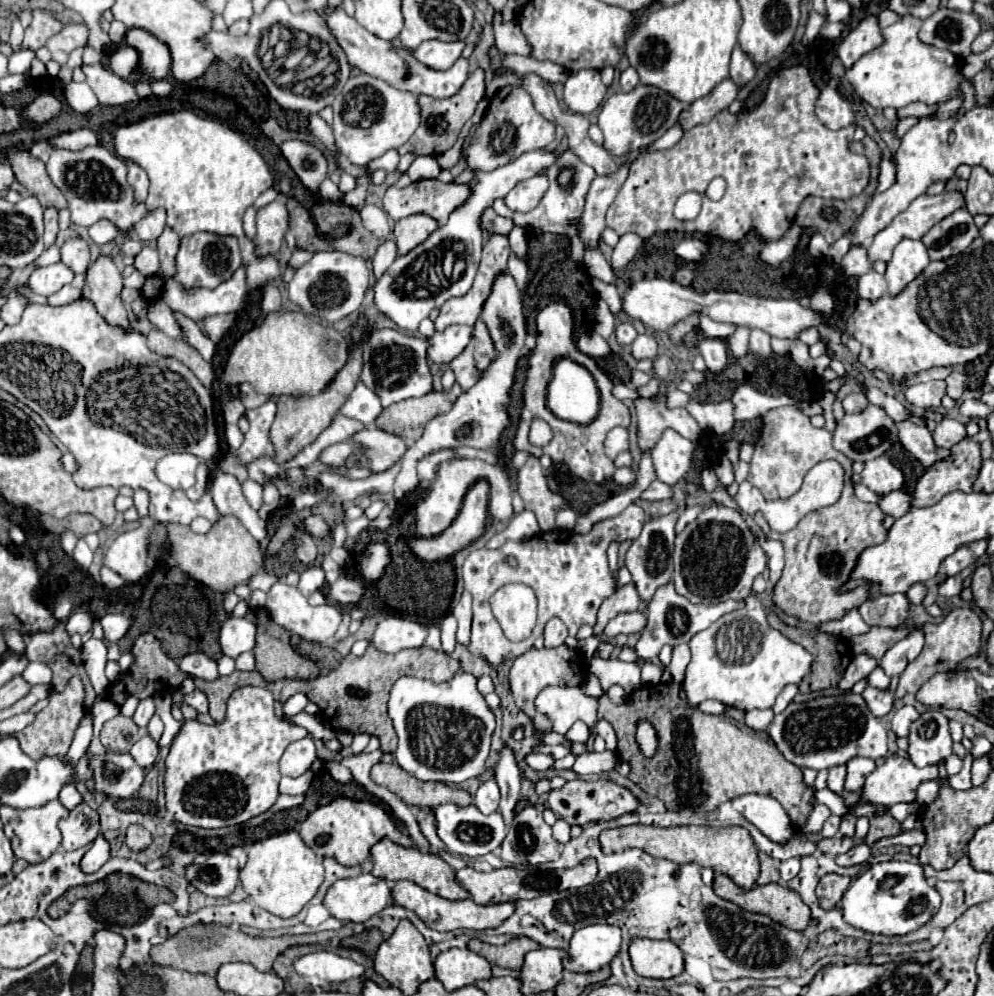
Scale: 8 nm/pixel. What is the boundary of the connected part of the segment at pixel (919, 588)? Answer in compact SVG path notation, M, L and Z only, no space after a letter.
M917 583L917 585L913 585L913 587L907 591L907 597L909 597L909 601L911 601L913 605L921 605L923 599L925 599L925 595L927 595L925 583Z

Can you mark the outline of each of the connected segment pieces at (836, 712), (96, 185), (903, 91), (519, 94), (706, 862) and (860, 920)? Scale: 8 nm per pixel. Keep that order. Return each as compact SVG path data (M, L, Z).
M855 693L839 697L819 697L807 703L789 703L783 713L777 713L767 729L783 757L797 767L815 771L831 769L849 763L853 757L879 759L885 755L885 727L869 711L865 699Z
M55 147L47 161L47 173L65 195L71 211L71 221L75 225L89 227L99 219L109 219L113 225L125 231L147 215L145 203L135 201L133 187L127 183L125 161L111 155L107 149L85 147L81 151L65 151Z
M905 15L897 23L881 29L883 45L865 53L853 67L845 69L845 79L865 103L881 111L887 107L901 109L913 101L923 101L929 105L945 103L955 95L963 97L961 109L969 109L969 105L975 105L975 93L971 83L961 77L961 61L943 49L921 45L917 39L919 27L921 19Z
M517 85L503 87L495 93L489 109L477 129L477 135L469 143L467 163L473 171L493 171L509 161L515 161L527 151L545 149L555 139L555 125L547 121L533 105L531 95Z
M629 825L607 829L599 837L601 849L605 853L623 851L629 847L639 847L653 857L663 857L673 863L699 863L701 867L711 867L715 873L725 873L741 889L753 889L759 879L759 857L753 837L741 826L705 827L649 827L649 825Z
M887 861L869 867L863 875L855 877L841 899L843 919L855 929L873 935L907 935L927 925L941 905L939 893L925 881L919 863Z

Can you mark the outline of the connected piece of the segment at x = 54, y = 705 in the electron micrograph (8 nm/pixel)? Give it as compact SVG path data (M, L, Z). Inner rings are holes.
M73 675L65 687L65 691L61 693L55 693L51 691L49 695L49 705L37 713L35 721L25 727L23 731L15 733L13 737L19 741L21 749L33 759L33 761L39 761L41 757L65 757L73 737L75 737L75 731L79 727L79 721L83 719L85 715L85 707L83 707L83 699L85 699L85 687L83 687L83 681L79 675Z

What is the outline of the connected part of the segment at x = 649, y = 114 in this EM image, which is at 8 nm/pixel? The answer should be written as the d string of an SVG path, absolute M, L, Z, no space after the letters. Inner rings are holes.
M639 83L629 93L615 93L605 101L605 105L601 107L601 113L599 113L597 125L601 127L601 131L605 135L603 147L615 157L635 155L635 153L643 151L645 147L655 143L661 135L665 135L665 131L669 127L675 125L683 107L685 105L681 101L677 101L669 93L665 93L657 87L651 87L651 85Z

